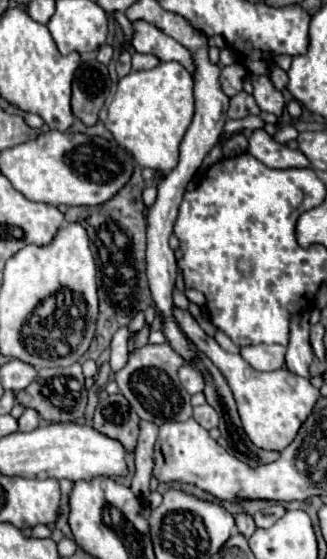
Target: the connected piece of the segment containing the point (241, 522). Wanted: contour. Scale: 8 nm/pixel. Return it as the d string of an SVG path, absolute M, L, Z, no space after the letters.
M240 514L240 516L236 518L236 528L238 528L238 532L240 532L244 538L250 538L250 536L254 534L254 530L256 530L254 520L252 520L252 516L248 516L248 514Z

